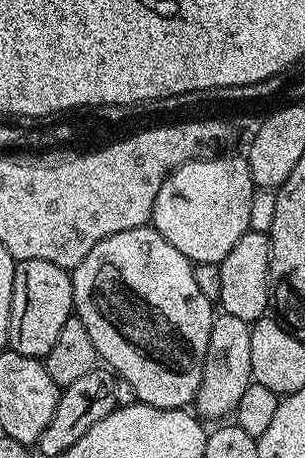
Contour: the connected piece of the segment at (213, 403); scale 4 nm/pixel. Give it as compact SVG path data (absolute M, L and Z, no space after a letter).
M225 313L215 318L212 333L208 337L208 353L202 370L200 389L193 401L193 406L198 407L197 414L203 420L218 419L221 415L229 416L240 405L244 389L248 389L252 382L250 326L251 324L240 321L240 317Z

